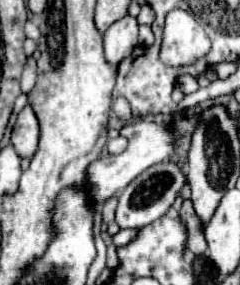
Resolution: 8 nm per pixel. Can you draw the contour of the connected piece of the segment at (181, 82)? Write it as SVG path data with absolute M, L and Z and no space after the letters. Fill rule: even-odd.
M184 74L184 76L178 78L178 88L180 88L184 94L192 94L192 92L198 90L198 80L196 80L194 76Z

